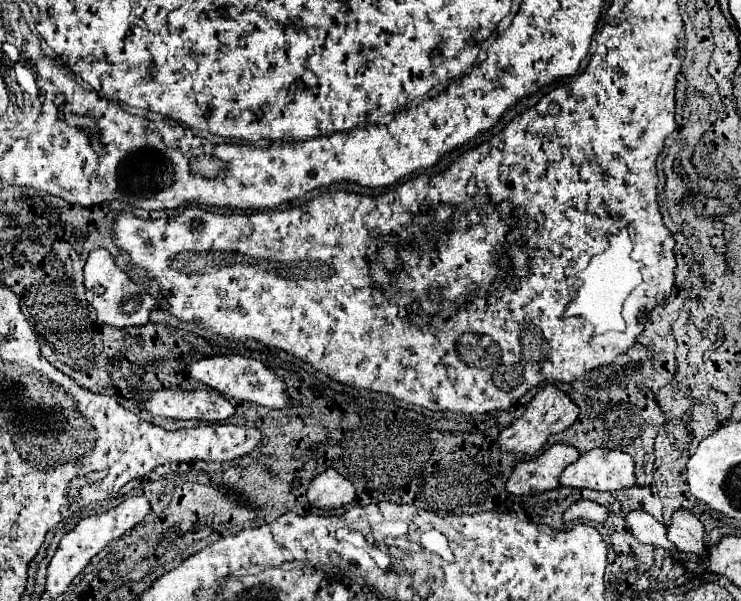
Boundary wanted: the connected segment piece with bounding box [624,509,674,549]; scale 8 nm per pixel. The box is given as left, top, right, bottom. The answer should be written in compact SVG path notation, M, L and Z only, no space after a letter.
M642 509L626 513L626 523L632 529L632 535L640 543L648 543L654 547L664 547L664 549L674 549L674 545L666 537L666 525L658 523L652 515L648 515Z

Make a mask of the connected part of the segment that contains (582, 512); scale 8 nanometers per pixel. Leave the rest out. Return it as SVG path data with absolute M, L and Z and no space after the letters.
M576 501L566 509L566 513L562 515L562 521L572 523L574 519L584 519L584 521L592 521L592 523L604 523L608 519L608 515L612 515L612 513L604 505L598 505L594 501Z

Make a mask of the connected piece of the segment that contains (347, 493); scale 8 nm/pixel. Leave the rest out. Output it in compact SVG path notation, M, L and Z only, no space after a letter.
M328 467L312 479L308 487L308 501L318 509L344 507L354 501L354 487L346 477L336 473L336 469Z

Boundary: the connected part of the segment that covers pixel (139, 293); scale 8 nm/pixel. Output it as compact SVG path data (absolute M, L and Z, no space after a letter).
M96 249L88 255L84 265L84 287L88 303L96 307L100 325L112 325L118 329L130 325L146 325L148 315L156 305L156 299L150 293L146 293L140 285L132 283L130 277L114 263L112 255L106 249Z

